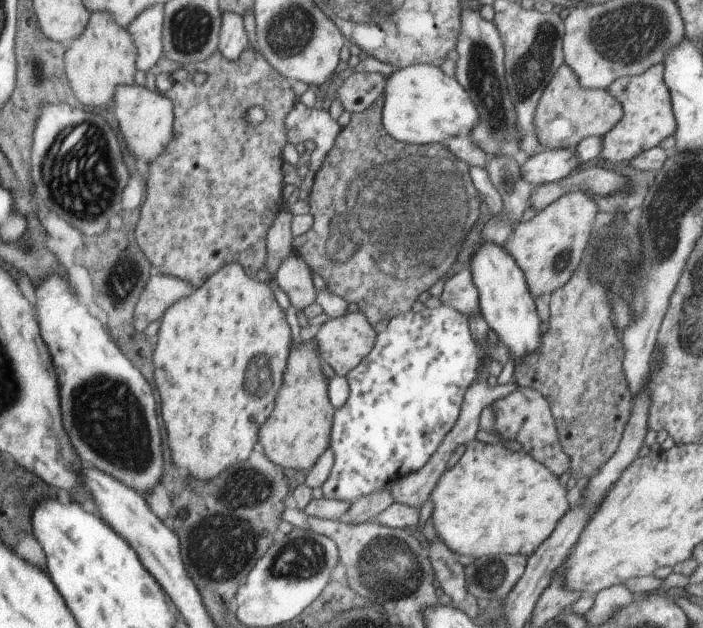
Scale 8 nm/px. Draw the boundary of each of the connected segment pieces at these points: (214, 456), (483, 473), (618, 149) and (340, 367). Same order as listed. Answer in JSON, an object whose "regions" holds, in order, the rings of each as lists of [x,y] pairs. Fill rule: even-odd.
{"regions":[[[[235,263],[214,274],[204,286],[195,289],[192,296],[178,300],[162,318],[160,344],[154,364],[172,460],[177,467],[188,468],[192,476],[204,482],[210,482],[232,466],[248,460],[254,444],[258,442],[258,426],[262,426],[274,410],[274,400],[282,386],[282,374],[292,344],[286,314],[278,303],[264,280],[250,280],[244,274],[242,264]],[[258,370],[260,376],[268,376],[266,382],[260,378],[260,396],[256,390]]],[[[477,439],[458,452],[429,498],[438,538],[452,552],[475,559],[497,554],[529,557],[568,514],[566,488],[549,467],[524,450],[512,452],[503,442],[485,444]]],[[[663,63],[651,66],[638,76],[623,76],[608,88],[610,94],[621,102],[624,116],[612,130],[602,137],[600,156],[607,163],[632,161],[639,154],[659,146],[665,138],[675,136],[677,132],[676,115],[673,113],[672,92],[665,82]]],[[[362,311],[355,313],[347,312],[344,316],[340,316],[340,318],[328,320],[320,326],[320,330],[315,336],[324,362],[334,370],[337,376],[341,377],[345,377],[353,369],[356,369],[361,364],[362,359],[372,352],[374,338],[376,338],[376,332],[368,324],[368,320],[366,320],[366,316],[364,316]]]]}

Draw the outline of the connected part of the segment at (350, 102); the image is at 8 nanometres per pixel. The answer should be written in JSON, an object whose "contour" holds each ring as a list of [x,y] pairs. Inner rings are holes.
{"contour":[[[350,72],[338,88],[337,98],[350,114],[365,112],[385,93],[386,79],[374,72]]]}

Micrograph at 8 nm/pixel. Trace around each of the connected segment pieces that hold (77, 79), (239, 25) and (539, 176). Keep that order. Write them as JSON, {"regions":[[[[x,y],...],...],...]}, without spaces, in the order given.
{"regions":[[[[92,12],[90,26],[84,34],[70,42],[66,52],[66,70],[74,92],[80,92],[80,100],[86,100],[92,108],[107,109],[114,106],[120,86],[136,84],[138,74],[138,45],[128,27],[122,26],[112,12]]],[[[224,12],[220,52],[226,54],[226,58],[236,61],[242,58],[249,45],[249,34],[242,14]]],[[[546,149],[532,158],[527,158],[521,165],[521,172],[528,183],[539,186],[568,178],[570,174],[578,170],[579,164],[580,160],[576,156],[576,150]]]]}

